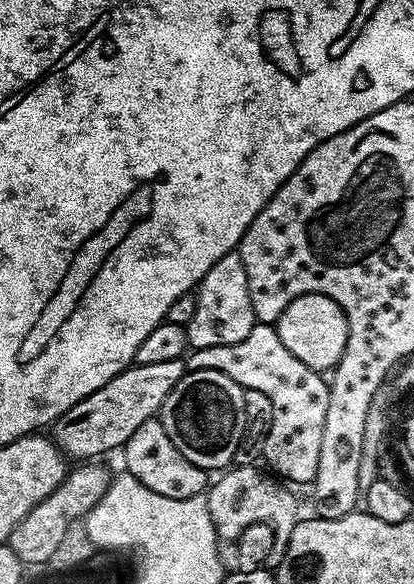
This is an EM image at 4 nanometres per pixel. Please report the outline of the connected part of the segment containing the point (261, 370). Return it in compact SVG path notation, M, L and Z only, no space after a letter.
M256 324L242 339L242 343L230 343L229 345L219 345L218 347L202 347L192 349L186 357L187 372L194 371L222 371L222 375L230 375L234 383L238 383L244 389L262 391L266 399L270 399L270 407L274 407L274 419L268 432L268 437L264 441L263 460L268 460L267 468L271 470L277 478L285 482L293 481L296 485L311 486L318 475L318 455L322 451L322 427L326 423L326 407L328 406L328 395L330 385L324 381L317 370L306 367L302 359L297 359L286 351L282 339L278 339L278 331L275 325Z

